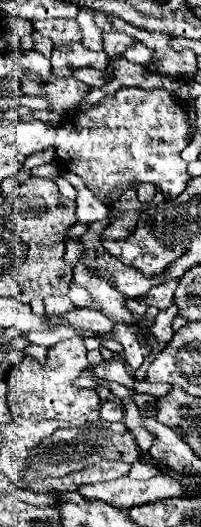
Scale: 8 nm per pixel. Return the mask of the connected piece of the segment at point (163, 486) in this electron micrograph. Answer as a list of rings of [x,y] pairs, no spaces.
[[[158,474],[150,480],[112,480],[112,484],[82,484],[78,486],[78,494],[88,500],[102,500],[116,510],[130,510],[138,504],[158,502],[172,496],[182,496],[184,488],[172,476]]]

